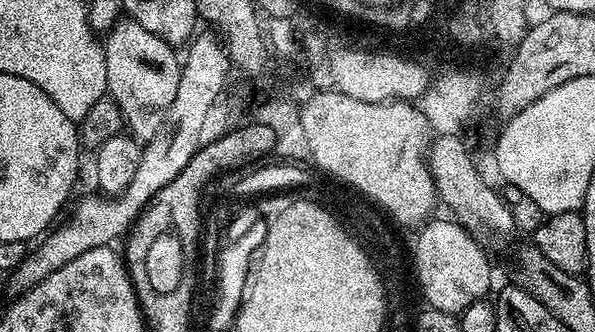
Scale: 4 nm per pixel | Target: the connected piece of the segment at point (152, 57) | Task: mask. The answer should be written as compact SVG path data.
M121 18L106 33L103 53L107 90L117 106L121 106L130 135L140 142L152 140L162 130L167 111L177 95L181 60L175 57L175 52L172 45L130 18Z

